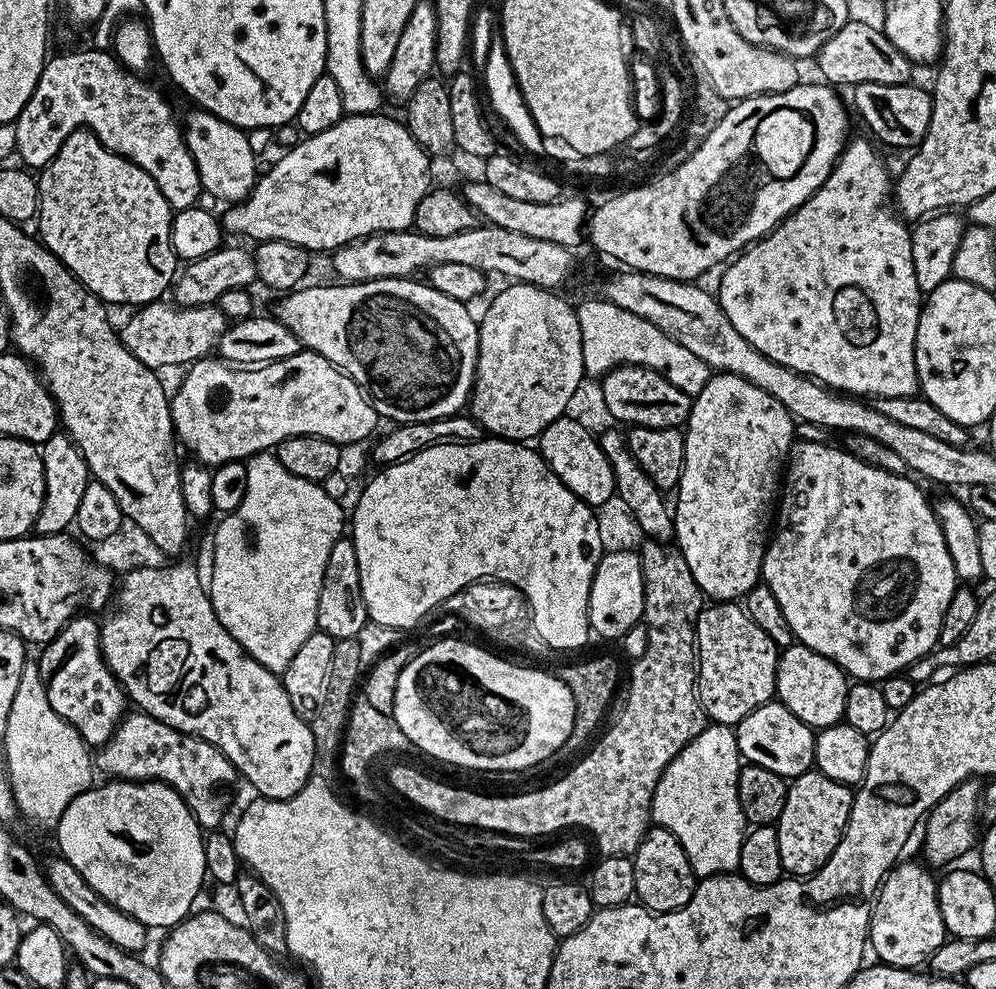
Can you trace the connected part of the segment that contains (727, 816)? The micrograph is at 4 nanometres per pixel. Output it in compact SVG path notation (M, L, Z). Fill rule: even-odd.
M709 723L708 727L700 731L695 738L690 741L689 744L684 745L681 748L680 753L670 761L669 764L664 768L663 778L656 783L656 789L652 795L652 811L650 813L651 819L655 821L657 825L665 828L681 843L682 850L685 852L686 858L689 860L689 864L692 867L693 873L697 877L703 878L705 876L723 876L725 874L732 874L737 871L740 867L740 855L742 854L742 842L744 841L746 835L746 821L744 818L744 811L742 806L738 802L738 782L736 777L739 776L742 767L742 757L738 746L736 745L736 734L735 731L727 724L714 724ZM675 776L708 776L705 780L676 780L671 784L670 781L675 778Z

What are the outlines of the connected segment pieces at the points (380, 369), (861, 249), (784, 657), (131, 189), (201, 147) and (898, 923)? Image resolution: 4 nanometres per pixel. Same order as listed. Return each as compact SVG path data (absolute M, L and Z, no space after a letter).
M382 278L381 280L361 280L359 282L333 282L324 286L316 286L312 289L302 289L297 288L287 294L281 295L279 297L280 305L277 306L276 312L274 311L275 319L278 319L282 322L282 326L286 326L286 330L290 330L290 334L294 334L294 338L298 338L298 342L309 352L316 352L322 358L326 358L328 361L332 363L333 366L340 369L340 371L345 372L347 376L353 380L359 388L361 388L368 397L369 402L374 406L374 410L376 411L377 417L383 418L384 416L388 420L393 420L391 423L393 425L399 426L402 424L421 424L422 422L430 422L431 420L441 420L442 418L446 418L447 416L457 415L461 411L460 408L469 403L471 394L472 394L472 379L476 376L476 359L478 358L478 338L480 337L480 329L478 327L477 317L474 315L471 316L468 313L470 310L468 304L463 304L462 302L458 302L454 298L450 298L446 294L442 294L438 290L434 290L432 285L427 282L421 282L419 284L419 279L416 278Z
M849 139L824 185L801 208L791 212L767 236L743 249L723 269L725 272L724 277L720 280L718 299L726 318L730 318L730 326L734 326L734 330L738 330L738 334L742 334L742 338L746 338L746 342L750 342L750 346L754 346L766 358L770 358L790 370L801 372L803 376L807 376L840 394L851 394L856 398L915 396L920 387L916 377L916 335L920 321L922 293L918 286L918 278L914 278L912 234L909 225L901 219L894 207L893 177L891 175L888 177L888 168L884 165L884 160L876 153L877 145L871 139L868 140Z
M799 642L783 649L776 661L775 699L814 730L829 728L843 721L849 683L849 677L833 660Z
M86 128L74 130L58 150L56 157L39 173L40 210L38 239L105 305L155 304L164 291L173 287L178 276L178 257L172 245L174 210L166 202L162 190L134 162L100 143Z
M192 110L188 117L183 117L182 128L185 140L188 141L188 149L192 151L194 162L198 166L200 184L203 191L220 200L226 201L226 204L240 203L251 194L252 188L258 179L256 164L258 158L254 151L250 150L248 133L243 128L236 128L233 124L227 124L225 120L218 119L214 114L203 110Z
M897 863L896 867L880 881L880 887L872 905L872 918L868 922L868 944L871 951L872 948L876 951L875 959L879 963L889 964L895 968L916 970L921 966L927 965L931 961L932 955L938 949L945 947L946 933L940 907L938 906L938 894L936 893L937 877L935 875L932 877L927 872L929 869L923 863L920 863L921 865L904 863Z

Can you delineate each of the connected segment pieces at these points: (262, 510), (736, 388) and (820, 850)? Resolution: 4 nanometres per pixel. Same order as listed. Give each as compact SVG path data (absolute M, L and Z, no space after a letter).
M260 452L257 456L250 456L246 461L247 470L245 497L235 511L227 513L224 520L216 528L212 536L212 581L206 584L206 591L212 598L212 609L218 618L218 622L236 639L248 655L255 658L259 664L266 666L272 672L283 674L286 666L290 666L290 658L310 638L310 634L317 631L316 615L318 614L318 590L322 590L322 574L326 570L326 558L330 558L330 546L334 546L336 540L341 539L343 530L346 528L346 512L341 508L339 499L327 492L323 483L298 478L278 462L278 458L271 452Z
M729 372L712 375L706 382L706 386L702 386L702 390L692 401L692 409L688 415L686 431L684 432L684 469L682 470L679 489L675 493L675 496L677 495L676 504L674 500L674 544L678 551L684 555L686 566L690 566L690 574L694 574L694 582L698 582L700 591L704 593L705 597L711 598L713 601L739 601L748 595L748 591L755 584L761 583L762 569L764 567L764 549L766 547L764 531L767 528L769 531L770 528L768 507L771 504L773 507L774 501L777 499L778 489L782 484L782 469L785 467L792 451L794 443L792 424L794 425L794 417L786 410L786 406L782 406L782 402L778 402L778 398L766 394L766 390L758 390L758 386L754 386L740 376L735 376Z
M818 771L803 772L788 785L786 806L774 827L778 834L778 854L785 873L792 878L812 876L828 862L848 827L853 789Z

